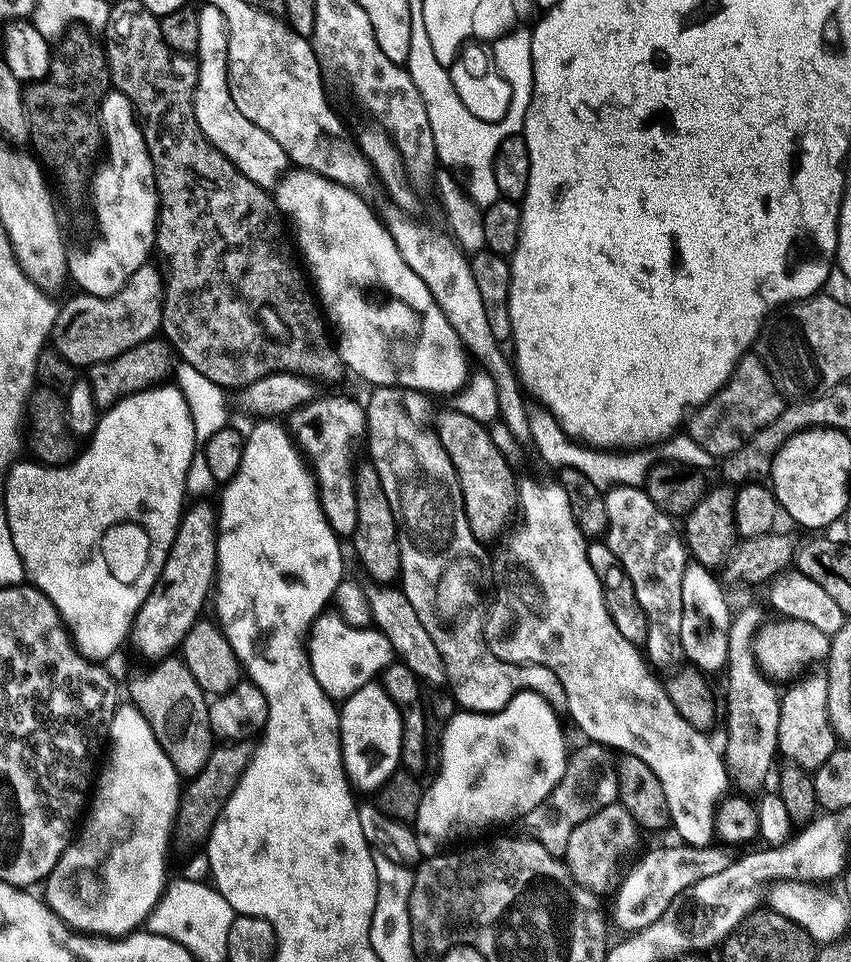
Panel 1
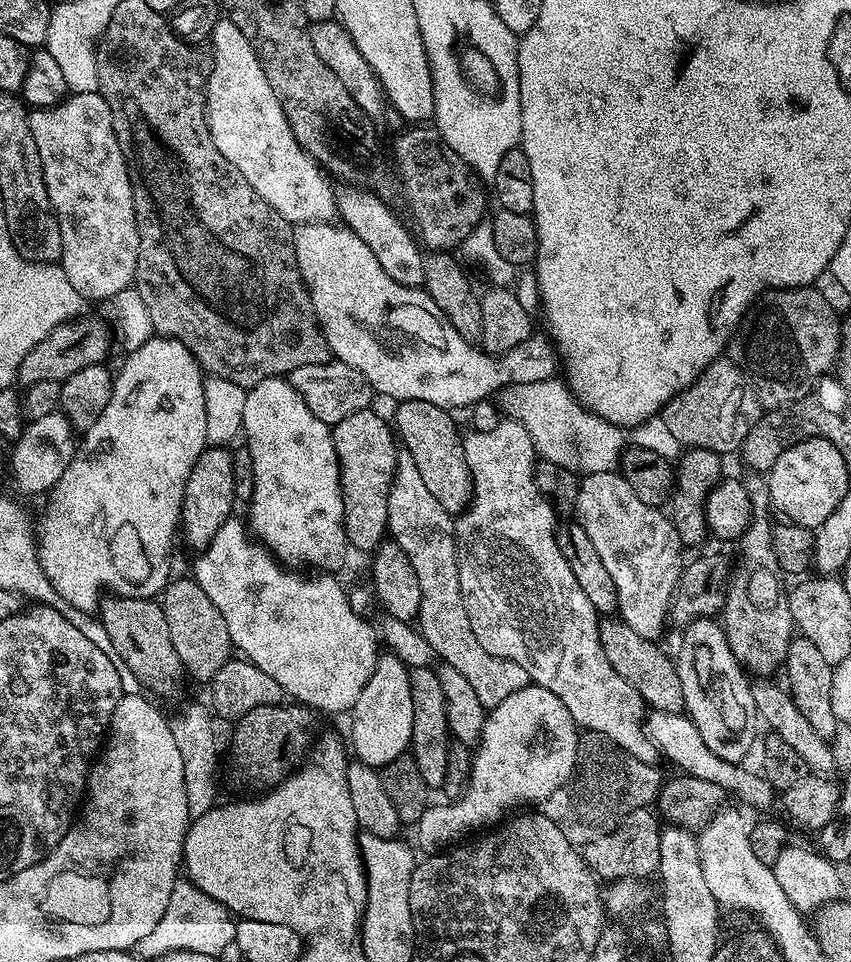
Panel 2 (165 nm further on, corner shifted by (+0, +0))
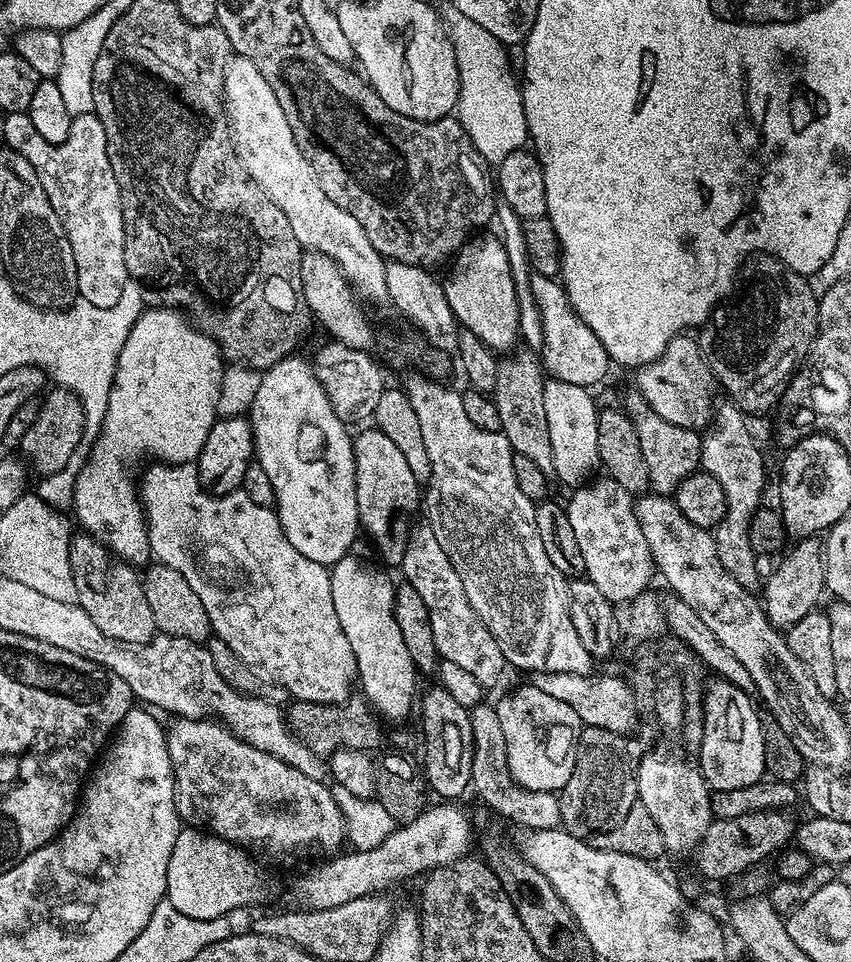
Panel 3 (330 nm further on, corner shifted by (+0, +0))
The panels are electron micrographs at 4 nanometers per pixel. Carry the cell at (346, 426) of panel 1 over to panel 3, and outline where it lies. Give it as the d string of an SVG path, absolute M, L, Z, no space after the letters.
M364 426L360 430L360 433L355 433L352 442L360 527L363 535L368 535L376 543L377 550L390 563L399 565L408 545L410 525L413 523L412 511L416 504L418 508L422 500L422 488L410 471L402 450L394 446L391 438L386 438L386 434L382 434L382 430L375 426Z

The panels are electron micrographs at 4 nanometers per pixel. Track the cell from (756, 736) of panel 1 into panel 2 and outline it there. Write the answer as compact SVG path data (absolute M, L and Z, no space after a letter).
M752 474L747 477L748 493L752 495L752 520L738 541L740 557L735 557L734 571L726 585L728 597L724 600L722 625L730 650L749 673L772 674L783 665L784 655L794 636L794 625L788 592L780 581L782 569L774 554L772 545L773 521L768 521L770 501L768 482L763 475Z

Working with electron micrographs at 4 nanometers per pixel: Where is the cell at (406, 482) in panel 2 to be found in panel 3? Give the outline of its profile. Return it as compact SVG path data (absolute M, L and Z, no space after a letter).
M428 523L411 529L404 551L403 568L403 579L418 590L422 602L426 602L426 610L430 610L430 626L434 630L434 642L441 657L474 674L480 684L491 686L506 669L504 655L490 630L480 621L480 615L470 606L466 590L462 590L462 578L458 578L450 566L446 550L438 546L438 538L434 538L434 530Z

